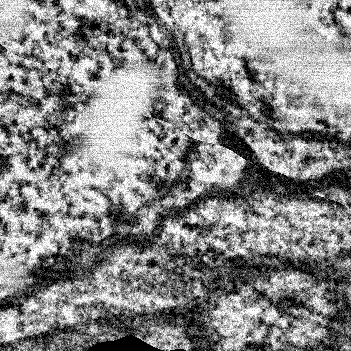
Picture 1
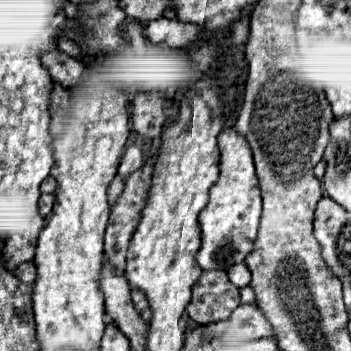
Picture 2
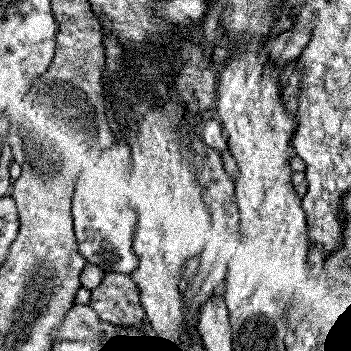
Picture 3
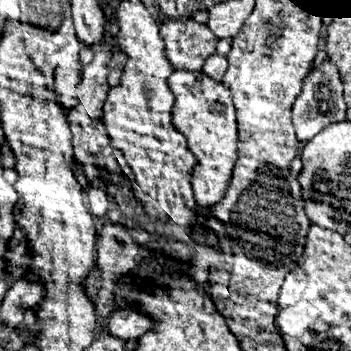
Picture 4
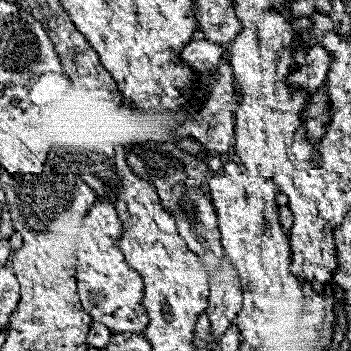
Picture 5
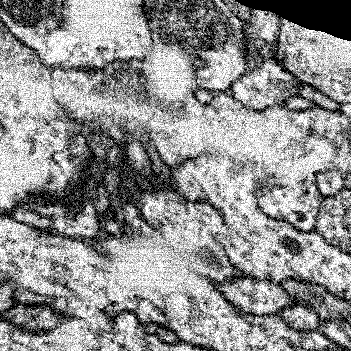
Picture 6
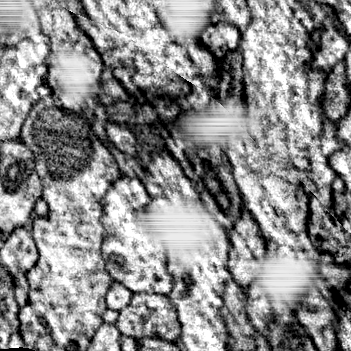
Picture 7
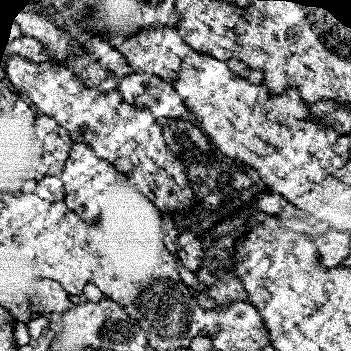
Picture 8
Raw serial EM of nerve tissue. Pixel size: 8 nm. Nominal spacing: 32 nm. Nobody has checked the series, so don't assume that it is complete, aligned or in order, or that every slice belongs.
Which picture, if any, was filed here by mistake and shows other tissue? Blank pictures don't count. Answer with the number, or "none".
1

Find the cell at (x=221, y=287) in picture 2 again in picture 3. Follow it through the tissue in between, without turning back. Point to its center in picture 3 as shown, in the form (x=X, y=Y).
(x=116, y=301)

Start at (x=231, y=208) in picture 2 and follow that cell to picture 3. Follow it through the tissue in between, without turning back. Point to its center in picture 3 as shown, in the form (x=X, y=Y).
(x=104, y=230)

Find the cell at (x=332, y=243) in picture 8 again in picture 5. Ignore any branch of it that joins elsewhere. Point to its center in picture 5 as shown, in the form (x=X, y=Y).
(x=202, y=55)

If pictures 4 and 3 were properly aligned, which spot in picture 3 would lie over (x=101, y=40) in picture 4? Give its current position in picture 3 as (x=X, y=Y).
(x=203, y=306)

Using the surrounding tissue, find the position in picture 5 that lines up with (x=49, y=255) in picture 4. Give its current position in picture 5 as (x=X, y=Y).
(x=281, y=121)

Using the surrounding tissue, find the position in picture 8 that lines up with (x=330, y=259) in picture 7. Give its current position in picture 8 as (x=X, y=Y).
(x=178, y=14)

